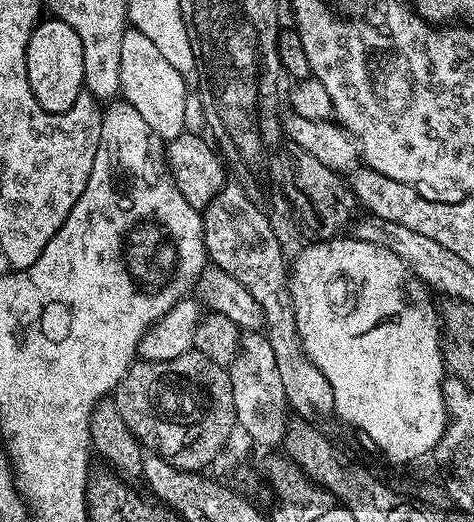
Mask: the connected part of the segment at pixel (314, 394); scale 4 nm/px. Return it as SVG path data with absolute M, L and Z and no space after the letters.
M226 183L203 211L203 240L208 260L227 271L231 279L243 283L243 287L251 291L251 299L259 303L265 320L263 332L271 343L279 379L283 382L283 395L287 395L290 410L296 416L298 413L302 417L298 418L305 423L334 420L335 395L331 383L327 383L327 375L323 375L323 371L319 371L303 351L289 290L287 259L271 231L264 208L246 193L242 185Z

